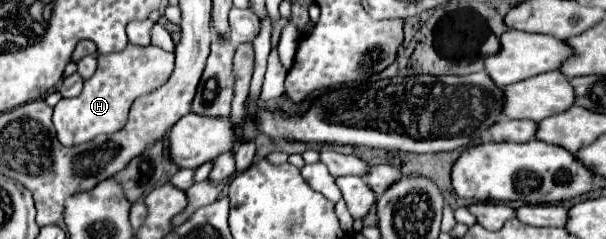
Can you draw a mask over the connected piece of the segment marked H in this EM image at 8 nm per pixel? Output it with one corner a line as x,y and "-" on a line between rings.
128,44
124,48
124,52
116,52
110,56
98,56
98,68
96,74
88,80
84,80
84,88
76,98
62,98
56,106
54,106
54,128
58,132
58,140
62,144
82,144
86,140
92,140
98,134
112,134
124,128
126,118
128,118
128,110
132,106
132,102
144,94
154,92
156,88
160,88
172,74
174,70
174,54
172,52
164,52
158,46
132,46

